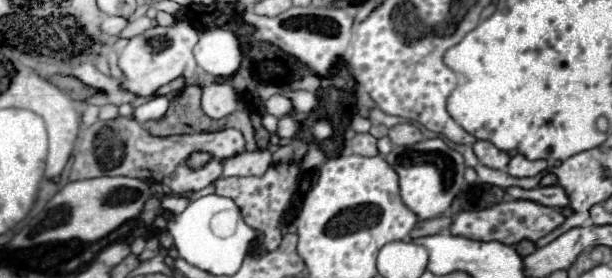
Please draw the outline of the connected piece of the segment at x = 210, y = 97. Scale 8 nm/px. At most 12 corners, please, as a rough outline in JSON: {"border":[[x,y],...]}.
{"border":[[229,82],[203,86],[207,116],[223,118],[237,110],[237,92]]}

